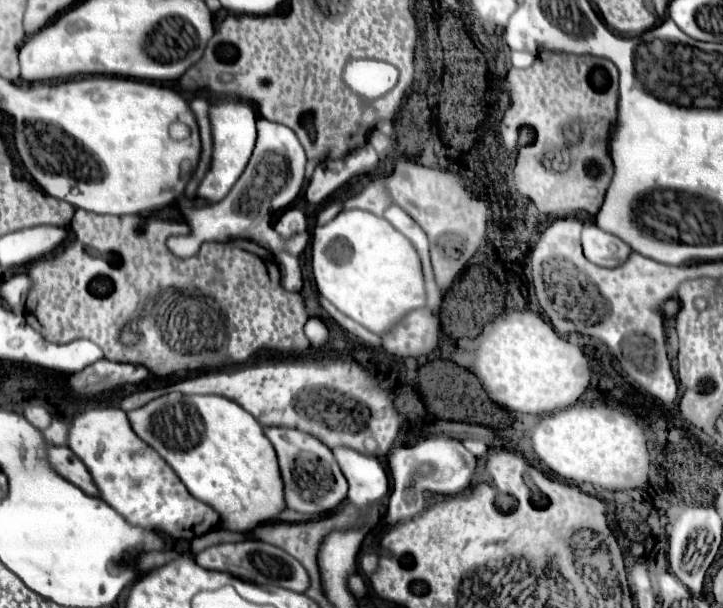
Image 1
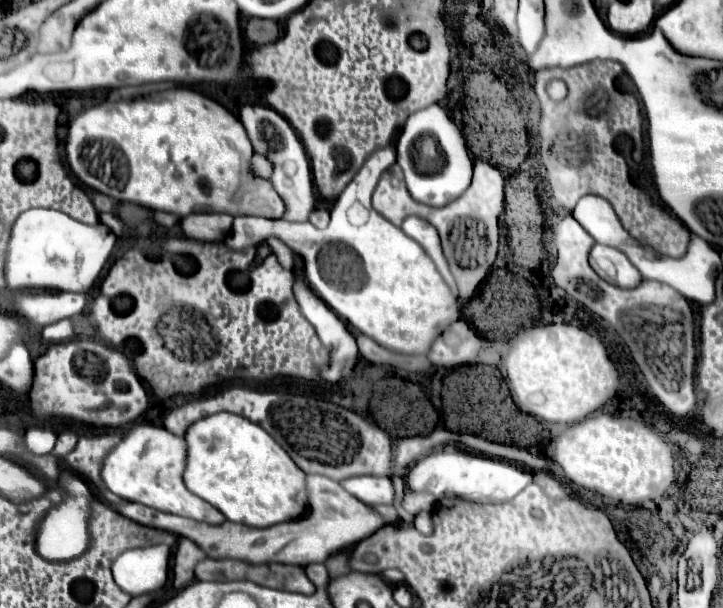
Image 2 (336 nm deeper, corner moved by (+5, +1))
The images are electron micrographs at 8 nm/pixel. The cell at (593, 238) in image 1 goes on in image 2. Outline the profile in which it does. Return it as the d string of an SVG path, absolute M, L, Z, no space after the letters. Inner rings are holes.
M594 244L590 250L590 266L606 282L622 288L634 288L642 280L640 272L630 264L630 260L612 246Z

